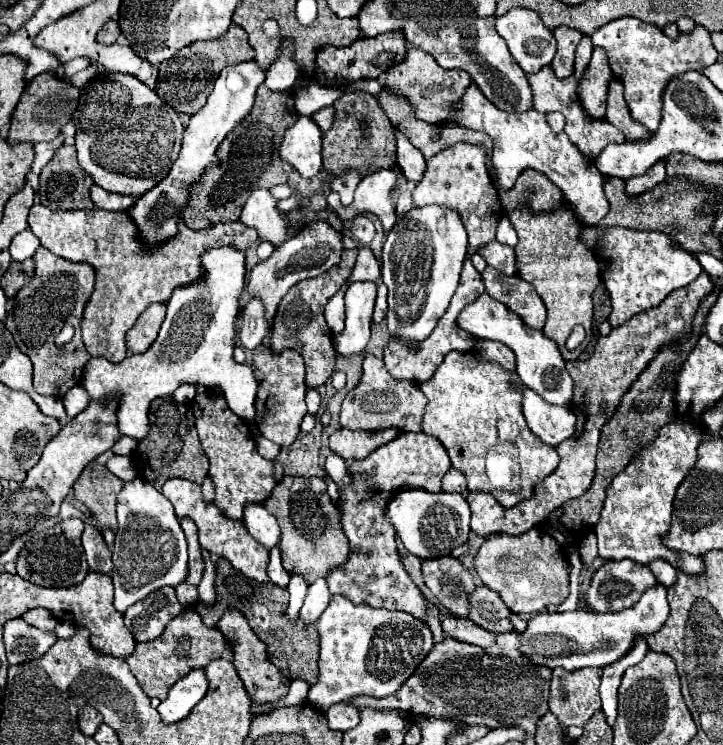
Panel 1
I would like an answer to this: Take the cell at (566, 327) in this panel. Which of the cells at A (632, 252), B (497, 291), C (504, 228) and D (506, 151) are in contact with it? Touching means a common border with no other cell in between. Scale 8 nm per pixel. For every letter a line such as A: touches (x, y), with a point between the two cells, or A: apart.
A: touches (598, 267)
B: touches (537, 295)
C: touches (513, 229)
D: touches (572, 211)

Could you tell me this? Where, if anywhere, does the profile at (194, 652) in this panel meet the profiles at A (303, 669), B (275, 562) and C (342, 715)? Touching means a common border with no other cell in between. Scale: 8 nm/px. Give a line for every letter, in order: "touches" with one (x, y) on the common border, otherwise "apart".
A: touches (201, 618)
B: apart
C: apart

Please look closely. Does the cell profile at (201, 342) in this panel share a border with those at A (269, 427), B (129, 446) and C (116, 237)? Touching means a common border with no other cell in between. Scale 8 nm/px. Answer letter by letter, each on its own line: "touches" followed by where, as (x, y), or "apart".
A: touches (254, 403)
B: touches (131, 436)
C: touches (200, 265)

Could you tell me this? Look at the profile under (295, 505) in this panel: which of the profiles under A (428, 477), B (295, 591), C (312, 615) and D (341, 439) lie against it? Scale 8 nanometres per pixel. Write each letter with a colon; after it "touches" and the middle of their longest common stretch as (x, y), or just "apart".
A: touches (345, 537)
B: touches (301, 577)
C: touches (316, 579)
D: apart

